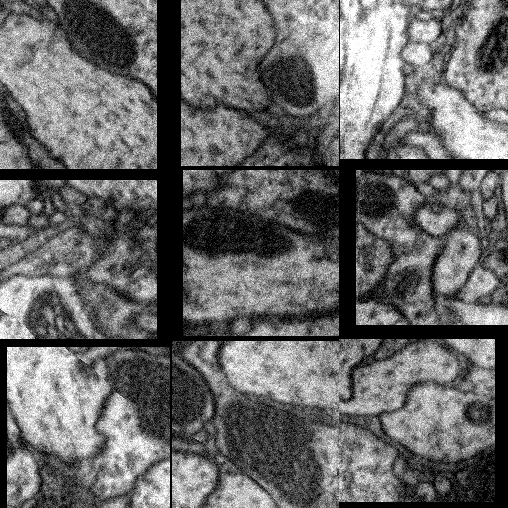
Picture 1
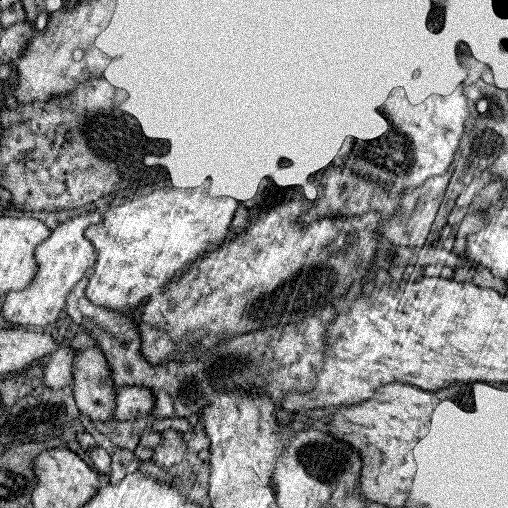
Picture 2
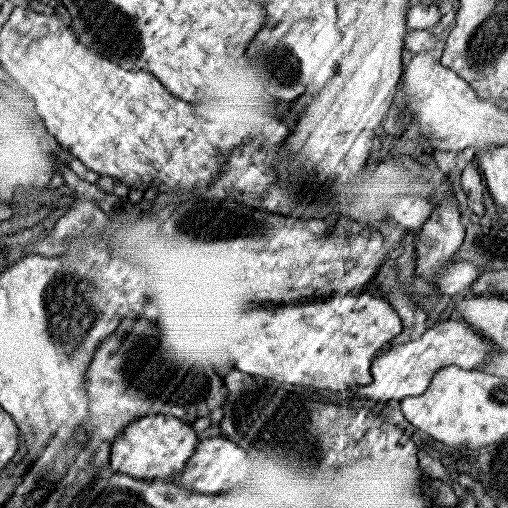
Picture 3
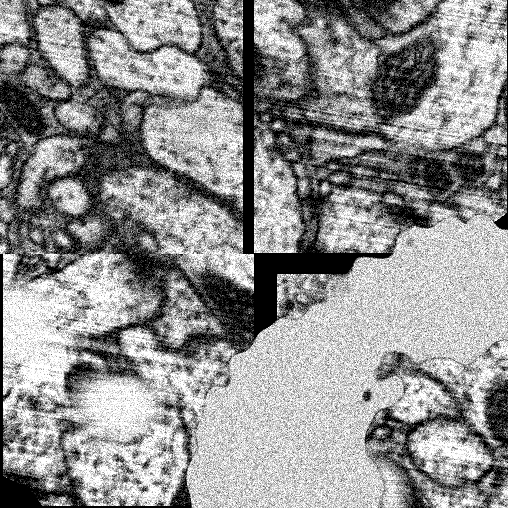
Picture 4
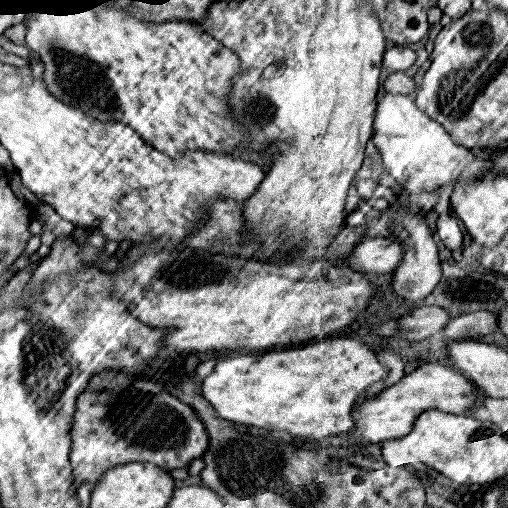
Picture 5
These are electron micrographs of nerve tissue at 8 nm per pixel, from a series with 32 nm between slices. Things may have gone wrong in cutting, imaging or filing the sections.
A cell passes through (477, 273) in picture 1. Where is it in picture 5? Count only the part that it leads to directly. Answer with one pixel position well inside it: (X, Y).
(421, 323)

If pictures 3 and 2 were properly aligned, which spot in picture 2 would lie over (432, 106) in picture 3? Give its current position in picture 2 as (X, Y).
(169, 502)

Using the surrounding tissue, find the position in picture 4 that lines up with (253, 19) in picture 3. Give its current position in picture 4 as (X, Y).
(76, 439)

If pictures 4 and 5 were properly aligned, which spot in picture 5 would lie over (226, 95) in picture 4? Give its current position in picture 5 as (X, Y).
(329, 434)

